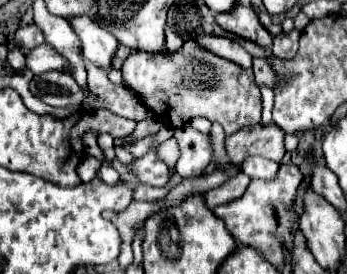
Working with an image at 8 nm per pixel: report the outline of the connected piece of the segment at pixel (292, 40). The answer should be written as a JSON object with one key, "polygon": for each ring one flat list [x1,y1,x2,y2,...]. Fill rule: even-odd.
{"polygon":[[293,28,291,32,281,32,279,36,273,38,273,48,271,52,277,56,277,58,283,58,283,60,293,60,295,54,297,54,297,48,299,48,299,36,301,32,297,28]]}

